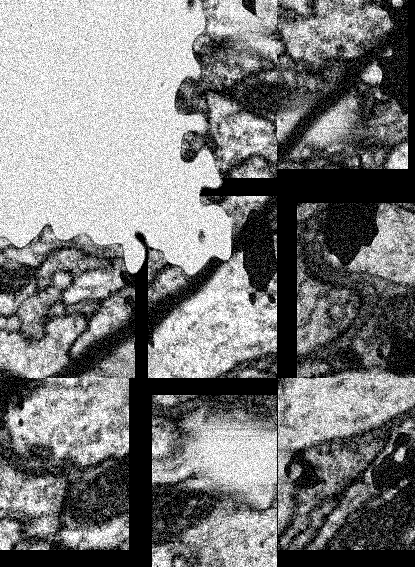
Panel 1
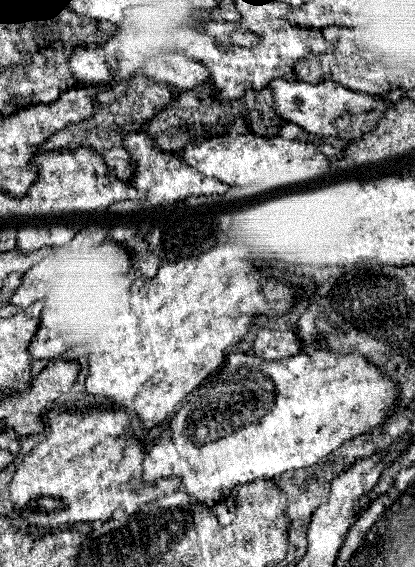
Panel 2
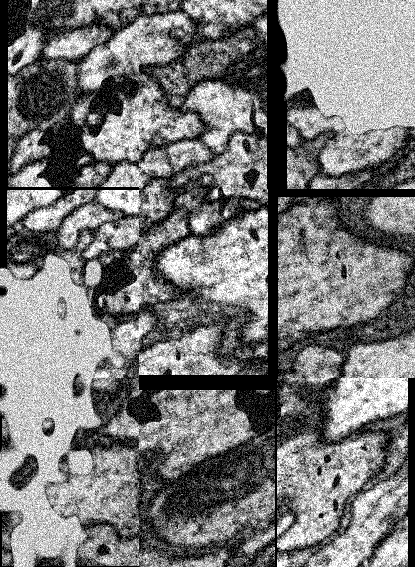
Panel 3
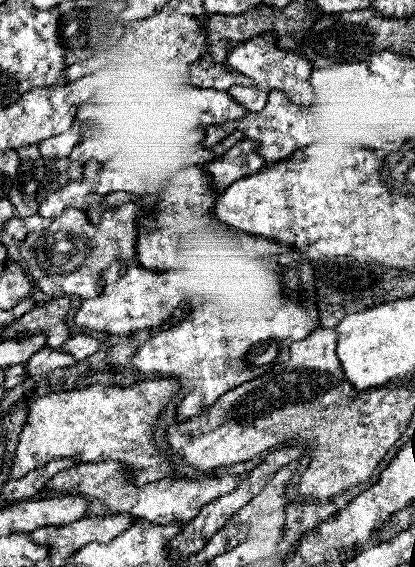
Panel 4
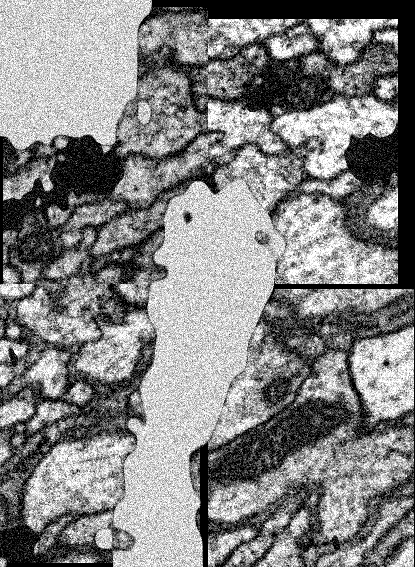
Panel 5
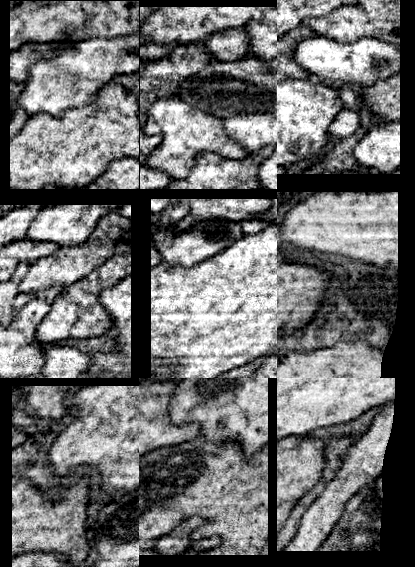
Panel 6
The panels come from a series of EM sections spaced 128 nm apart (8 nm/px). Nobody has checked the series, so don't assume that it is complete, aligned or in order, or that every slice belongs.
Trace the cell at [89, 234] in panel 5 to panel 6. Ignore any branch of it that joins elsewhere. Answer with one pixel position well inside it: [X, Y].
[0, 303]

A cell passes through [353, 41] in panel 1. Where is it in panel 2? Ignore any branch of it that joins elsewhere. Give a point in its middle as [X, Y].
[233, 70]

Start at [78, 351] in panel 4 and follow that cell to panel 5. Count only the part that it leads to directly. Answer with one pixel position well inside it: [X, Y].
[80, 393]

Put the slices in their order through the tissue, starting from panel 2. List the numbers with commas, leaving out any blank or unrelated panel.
2, 1, 6, 3, 5, 4

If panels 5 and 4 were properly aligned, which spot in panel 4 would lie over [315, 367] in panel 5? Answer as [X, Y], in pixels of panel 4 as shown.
[293, 336]

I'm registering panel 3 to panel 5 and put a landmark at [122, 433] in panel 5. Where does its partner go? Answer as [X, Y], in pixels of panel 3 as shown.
[131, 437]

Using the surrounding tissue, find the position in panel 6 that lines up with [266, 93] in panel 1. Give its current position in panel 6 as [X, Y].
[192, 89]

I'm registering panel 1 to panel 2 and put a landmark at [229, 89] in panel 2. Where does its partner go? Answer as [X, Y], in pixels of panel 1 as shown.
[279, 58]

